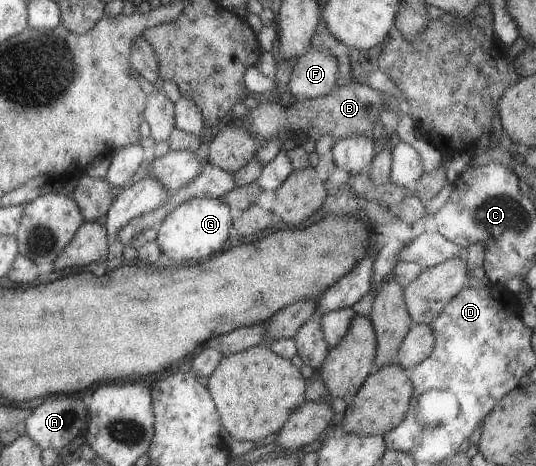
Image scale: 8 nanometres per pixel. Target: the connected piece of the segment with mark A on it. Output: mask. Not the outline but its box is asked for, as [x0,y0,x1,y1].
[25,397,88,450]

